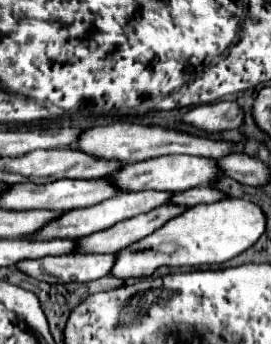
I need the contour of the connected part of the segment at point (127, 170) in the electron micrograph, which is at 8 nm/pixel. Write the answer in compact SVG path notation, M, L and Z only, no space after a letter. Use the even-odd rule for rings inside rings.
M165 155L149 161L139 161L133 165L123 165L117 173L109 175L107 179L113 179L117 187L121 187L121 193L129 191L145 191L145 189L155 189L155 191L187 191L197 185L209 185L215 177L221 175L221 169L217 167L215 161L207 157L193 157L193 155Z

